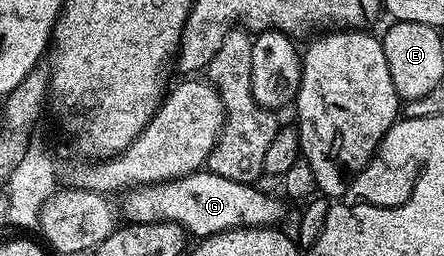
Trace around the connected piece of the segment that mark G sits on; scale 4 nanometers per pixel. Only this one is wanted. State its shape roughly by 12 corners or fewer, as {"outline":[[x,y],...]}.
{"outline":[[206,170],[126,193],[133,224],[195,238],[282,225],[255,184]]}

